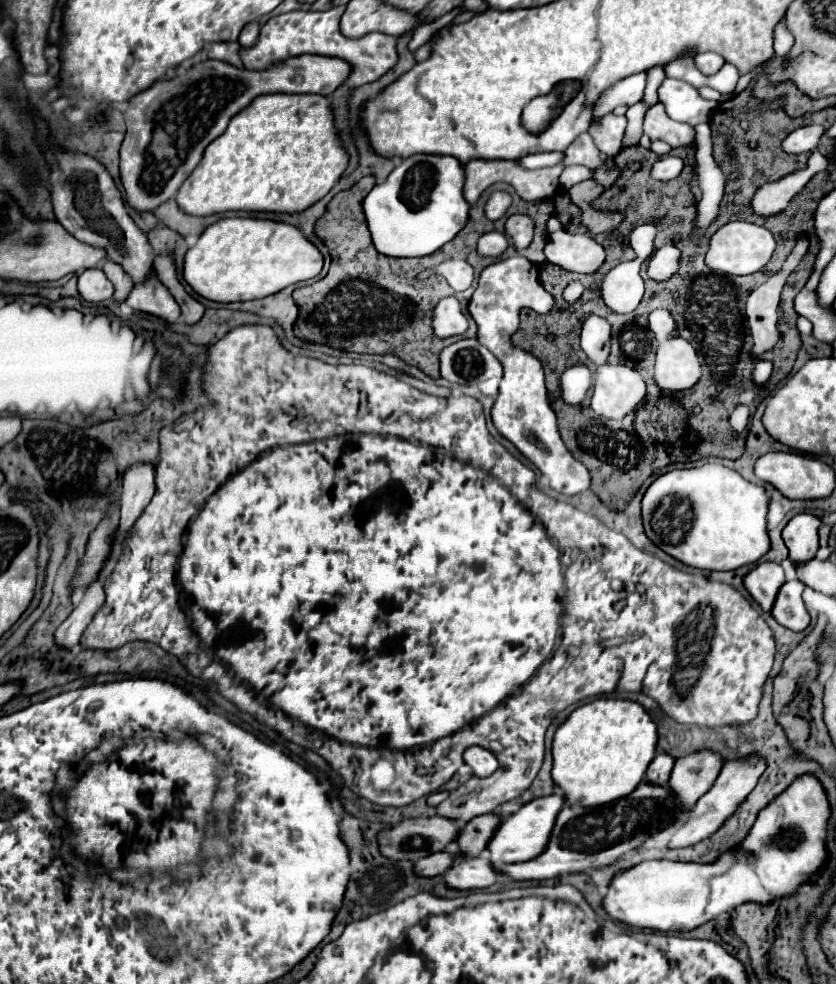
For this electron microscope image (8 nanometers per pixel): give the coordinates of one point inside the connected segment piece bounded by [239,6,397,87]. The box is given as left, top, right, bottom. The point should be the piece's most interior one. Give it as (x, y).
(299, 32)

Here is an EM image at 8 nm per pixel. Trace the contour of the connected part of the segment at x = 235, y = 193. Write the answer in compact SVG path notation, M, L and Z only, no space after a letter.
M265 94L257 96L249 108L241 110L229 122L225 136L219 136L205 150L205 160L191 172L177 192L181 210L193 216L209 216L225 210L247 212L301 212L319 202L349 166L349 154L343 148L335 128L333 108L327 96L319 94Z

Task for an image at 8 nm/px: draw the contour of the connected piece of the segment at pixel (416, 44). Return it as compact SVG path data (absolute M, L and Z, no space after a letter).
M461 6L461 8L455 8L451 12L436 19L434 22L428 23L416 29L408 44L409 50L414 53L421 45L426 43L436 31L446 26L457 15L462 14L463 12L465 12L463 6Z

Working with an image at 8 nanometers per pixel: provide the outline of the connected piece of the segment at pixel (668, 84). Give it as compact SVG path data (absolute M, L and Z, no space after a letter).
M675 78L663 80L663 84L659 86L659 102L665 104L667 114L673 120L687 122L691 126L697 126L699 122L709 122L713 110L717 108L715 102L701 98L691 84Z

